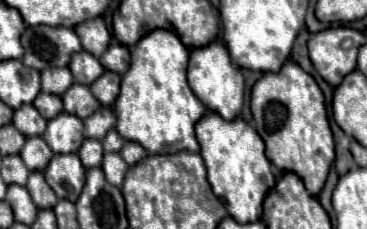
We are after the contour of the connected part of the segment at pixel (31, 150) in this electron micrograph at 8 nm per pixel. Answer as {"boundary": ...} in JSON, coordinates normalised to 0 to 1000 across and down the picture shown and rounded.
{"boundary":[[[76,598],[71,633],[54,659],[54,686],[82,747],[120,747],[142,677],[147,668],[136,659],[136,642],[114,598]]]}

